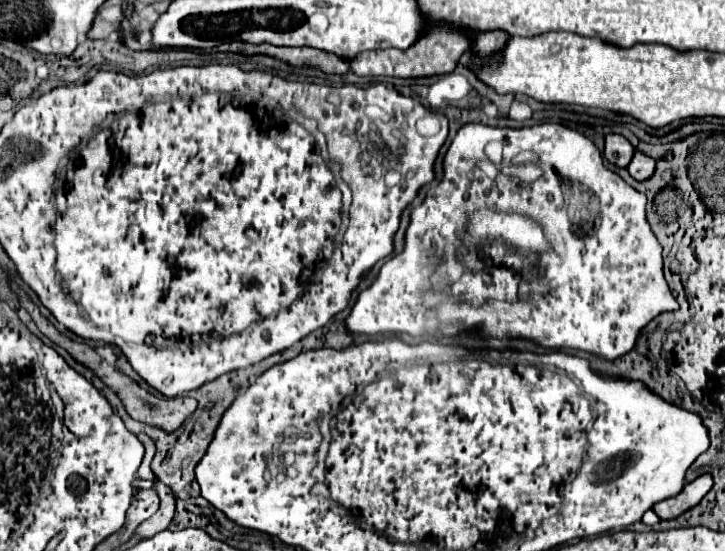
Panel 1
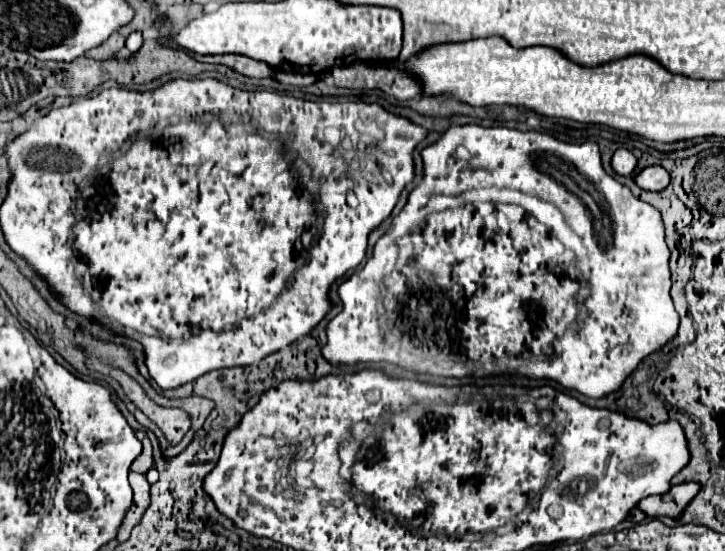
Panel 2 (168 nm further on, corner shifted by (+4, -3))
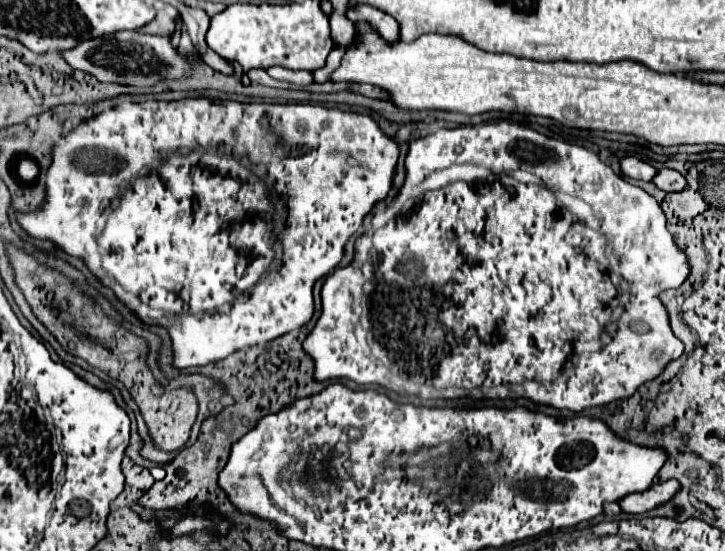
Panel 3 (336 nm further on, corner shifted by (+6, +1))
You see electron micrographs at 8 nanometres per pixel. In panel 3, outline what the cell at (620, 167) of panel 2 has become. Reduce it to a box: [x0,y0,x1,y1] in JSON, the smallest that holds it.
[620,156,656,182]

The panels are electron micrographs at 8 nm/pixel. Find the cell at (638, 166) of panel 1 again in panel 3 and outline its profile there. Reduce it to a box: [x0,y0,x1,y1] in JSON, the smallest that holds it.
[652,168,686,192]

